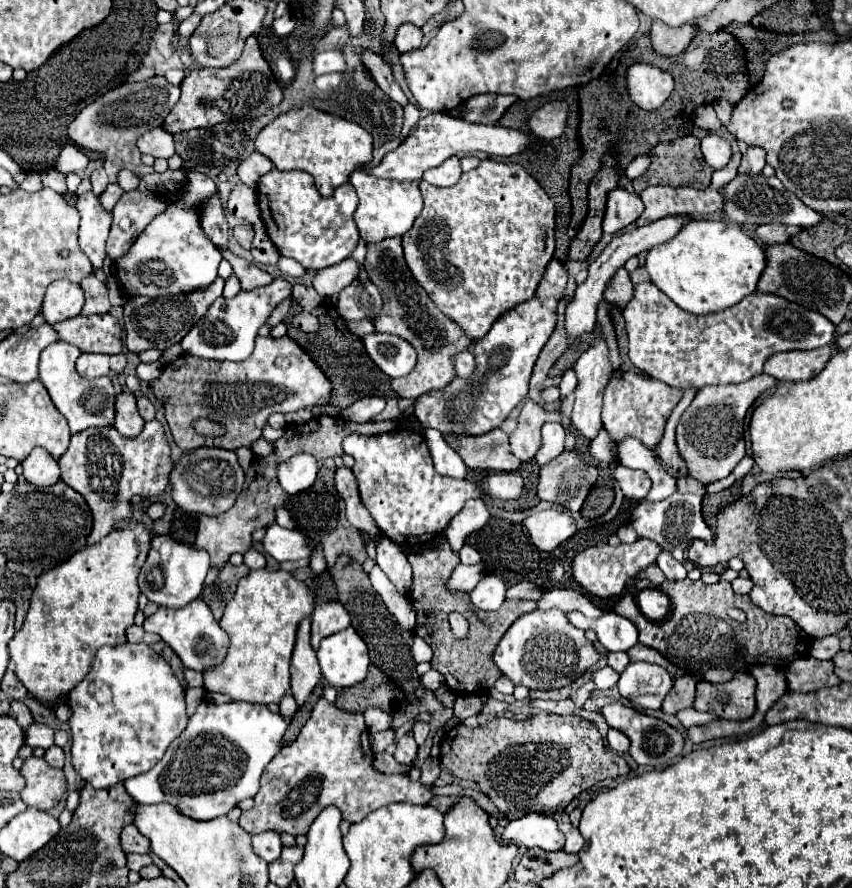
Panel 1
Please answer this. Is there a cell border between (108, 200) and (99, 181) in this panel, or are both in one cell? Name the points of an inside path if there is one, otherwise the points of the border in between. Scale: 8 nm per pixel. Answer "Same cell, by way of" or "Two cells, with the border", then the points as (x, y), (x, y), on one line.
Two cells, with the border (99, 198), (105, 192), (105, 189), (107, 189), (107, 187), (110, 184)

